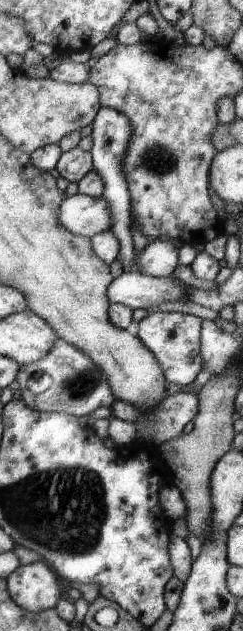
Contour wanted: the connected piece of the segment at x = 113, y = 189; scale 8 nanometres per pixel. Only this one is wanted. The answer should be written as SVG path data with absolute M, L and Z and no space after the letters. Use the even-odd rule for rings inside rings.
M105 106L98 110L97 116L91 124L92 149L90 154L93 154L93 168L104 182L104 200L108 202L110 212L112 212L111 229L120 243L120 252L118 252L117 259L121 262L124 273L127 273L133 270L132 262L134 262L135 248L130 233L130 225L132 224L130 190L128 190L126 176L122 172L122 158L126 158L124 154L126 154L126 148L128 148L128 142L130 142L130 136L132 136L132 126L130 126L128 115Z

